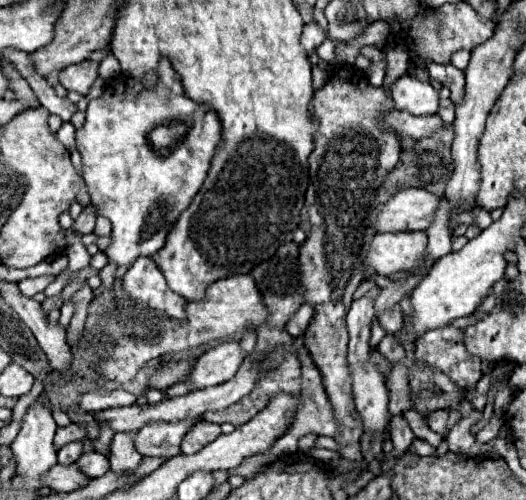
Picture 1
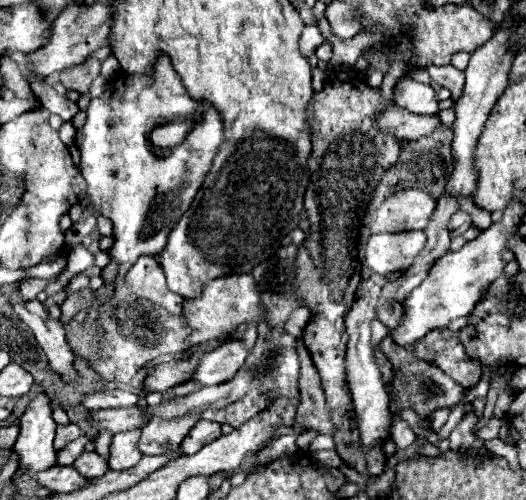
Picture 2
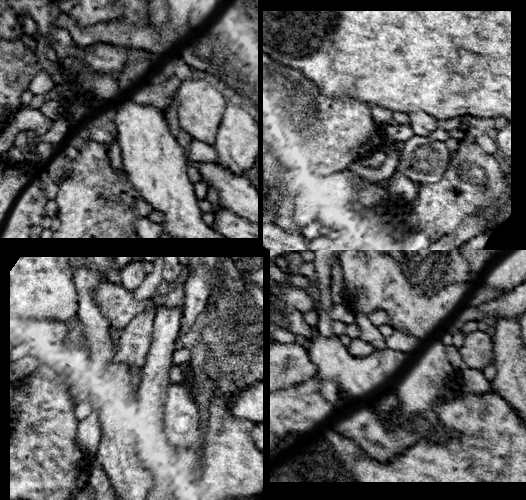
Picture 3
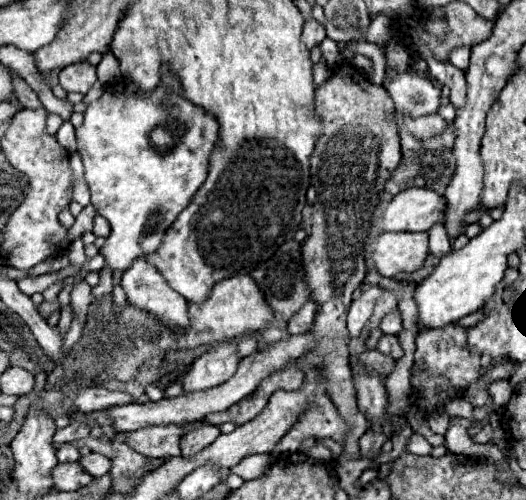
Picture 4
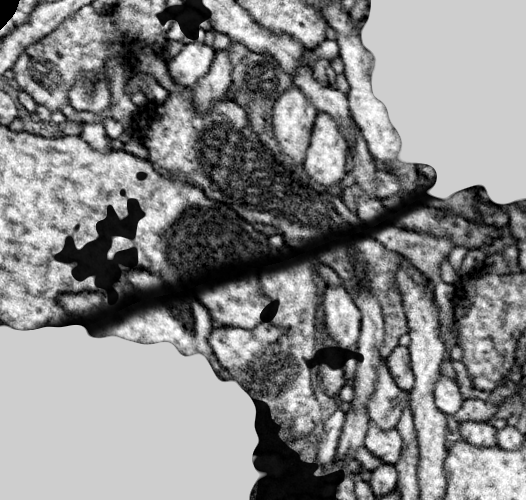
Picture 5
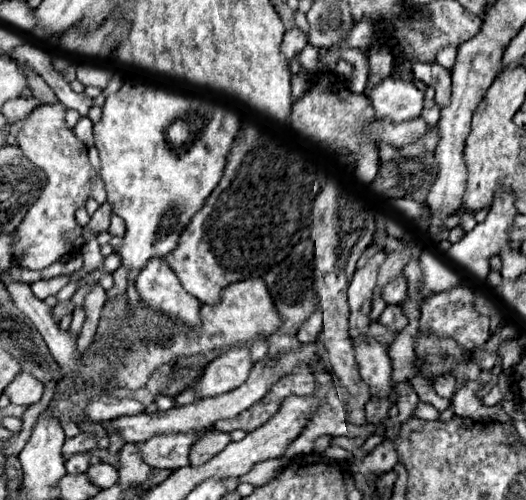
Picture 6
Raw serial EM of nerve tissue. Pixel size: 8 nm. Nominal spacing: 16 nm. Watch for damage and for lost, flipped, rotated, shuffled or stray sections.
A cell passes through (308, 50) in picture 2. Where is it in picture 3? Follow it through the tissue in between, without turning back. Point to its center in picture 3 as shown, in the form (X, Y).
(422, 124)

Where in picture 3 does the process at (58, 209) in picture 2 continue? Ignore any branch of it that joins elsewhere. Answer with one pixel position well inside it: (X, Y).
(373, 278)

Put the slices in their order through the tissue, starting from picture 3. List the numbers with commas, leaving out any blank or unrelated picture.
3, 4, 6, 1, 5, 2

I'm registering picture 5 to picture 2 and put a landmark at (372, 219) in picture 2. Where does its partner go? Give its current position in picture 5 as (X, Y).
(289, 161)

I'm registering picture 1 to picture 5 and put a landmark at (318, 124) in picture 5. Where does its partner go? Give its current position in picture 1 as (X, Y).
(414, 235)

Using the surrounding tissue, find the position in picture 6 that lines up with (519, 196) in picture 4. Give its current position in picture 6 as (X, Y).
(505, 196)

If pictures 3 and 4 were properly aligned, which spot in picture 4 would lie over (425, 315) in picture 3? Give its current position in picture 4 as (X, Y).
(47, 176)

